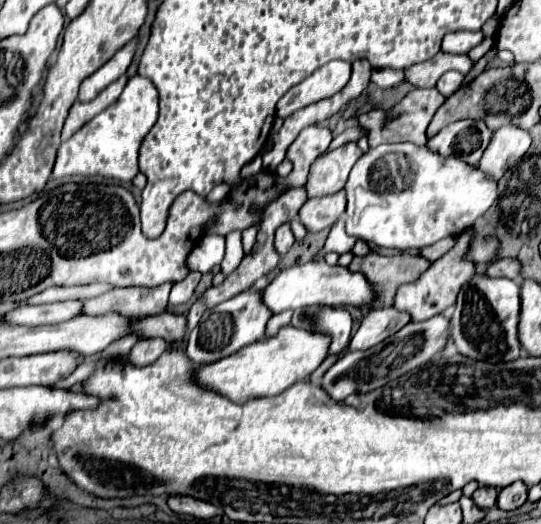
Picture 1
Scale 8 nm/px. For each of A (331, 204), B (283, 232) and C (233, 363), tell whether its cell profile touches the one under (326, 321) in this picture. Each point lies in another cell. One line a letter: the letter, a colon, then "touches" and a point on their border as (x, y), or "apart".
A: apart
B: apart
C: touches (317, 331)

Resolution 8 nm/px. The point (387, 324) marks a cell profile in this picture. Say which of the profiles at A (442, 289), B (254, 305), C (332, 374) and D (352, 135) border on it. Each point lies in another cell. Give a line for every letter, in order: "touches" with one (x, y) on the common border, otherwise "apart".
A: touches (403, 310)
B: apart
C: touches (380, 341)
D: apart

